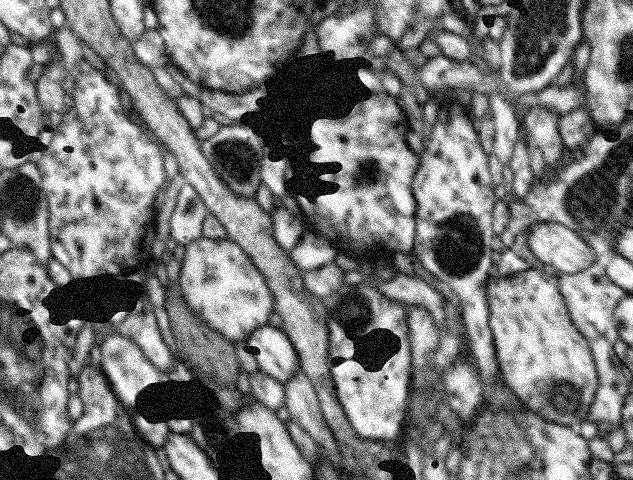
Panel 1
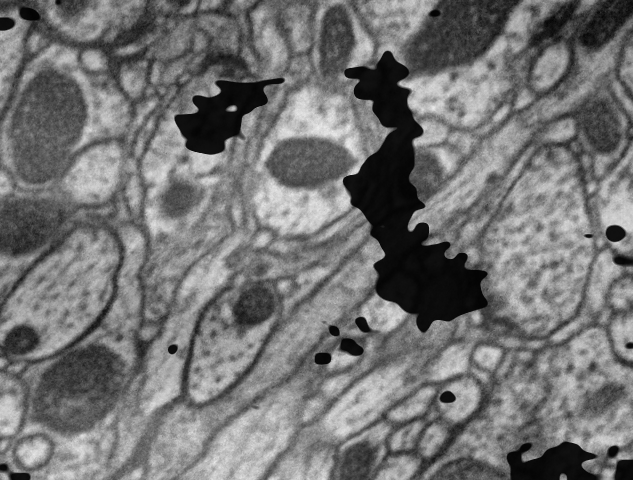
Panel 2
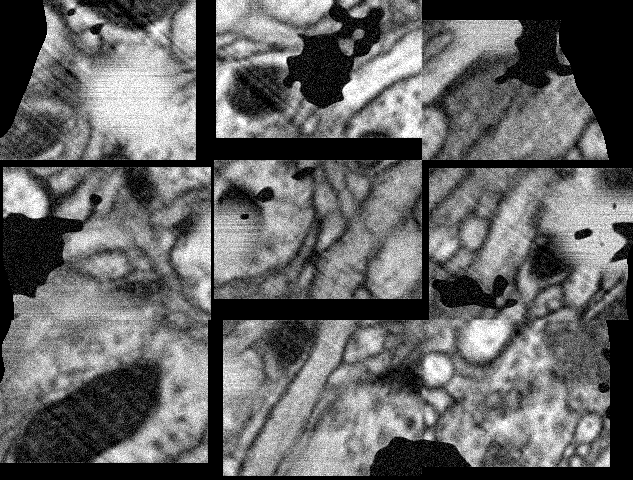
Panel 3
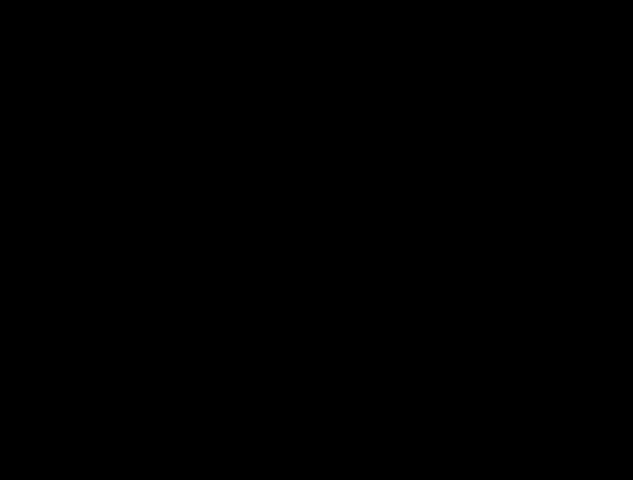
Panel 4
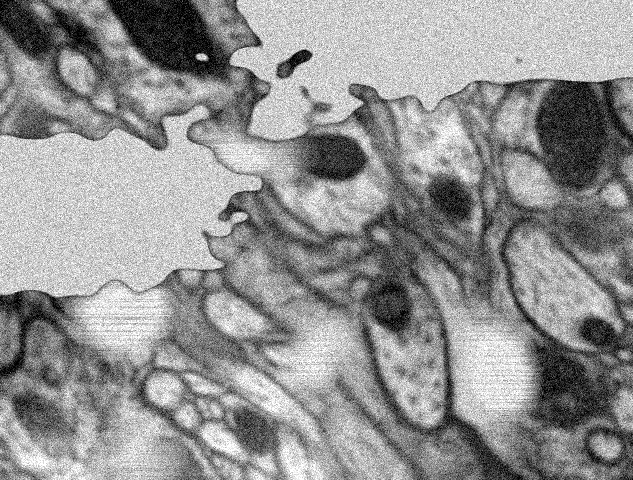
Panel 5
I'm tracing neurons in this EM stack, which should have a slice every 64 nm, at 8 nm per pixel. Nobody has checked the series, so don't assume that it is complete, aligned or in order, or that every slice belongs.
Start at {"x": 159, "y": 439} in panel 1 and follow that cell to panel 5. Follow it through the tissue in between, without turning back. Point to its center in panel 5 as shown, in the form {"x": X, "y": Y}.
{"x": 185, "y": 413}

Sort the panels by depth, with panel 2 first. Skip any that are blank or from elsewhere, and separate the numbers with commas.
2, 5, 3, 1

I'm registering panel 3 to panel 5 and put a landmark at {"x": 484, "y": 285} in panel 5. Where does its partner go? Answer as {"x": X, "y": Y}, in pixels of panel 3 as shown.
{"x": 345, "y": 45}

